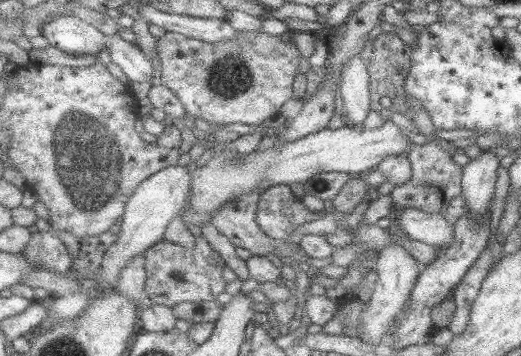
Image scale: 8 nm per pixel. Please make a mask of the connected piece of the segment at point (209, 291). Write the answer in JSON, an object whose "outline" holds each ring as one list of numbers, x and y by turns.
{"outline":[[208,237,195,239,192,248,184,248,170,241,162,241,146,251,147,294,154,304,176,307,179,303,214,301,224,293,226,260,212,247]]}

